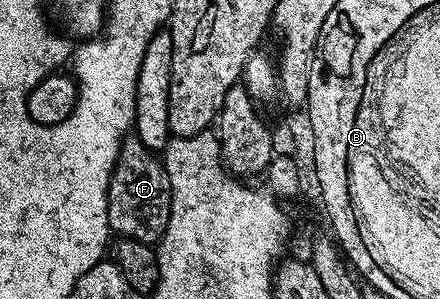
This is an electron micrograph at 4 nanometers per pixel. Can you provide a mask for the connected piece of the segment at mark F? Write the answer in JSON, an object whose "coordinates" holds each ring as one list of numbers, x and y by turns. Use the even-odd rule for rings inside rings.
{"coordinates":[[131,135,119,146,107,192,107,222,111,233,154,246,167,229,171,214,171,184,162,160]]}

